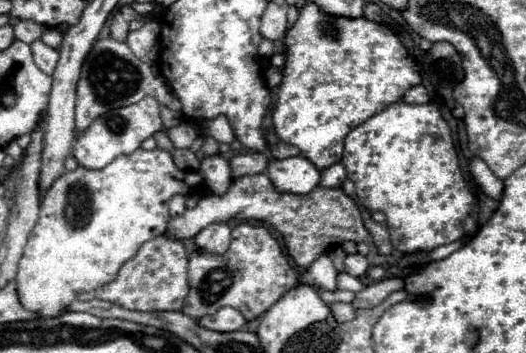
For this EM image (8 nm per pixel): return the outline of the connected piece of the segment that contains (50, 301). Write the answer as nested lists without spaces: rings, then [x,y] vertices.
[[[138,149],[130,155],[114,159],[108,167],[90,171],[78,167],[60,175],[40,205],[40,219],[28,235],[24,255],[20,259],[16,285],[22,307],[34,311],[40,317],[58,317],[66,307],[76,301],[82,291],[96,291],[98,287],[114,281],[122,263],[130,261],[142,243],[162,235],[168,227],[168,201],[176,193],[190,193],[186,185],[186,173],[180,171],[170,153],[162,149],[144,151]]]

